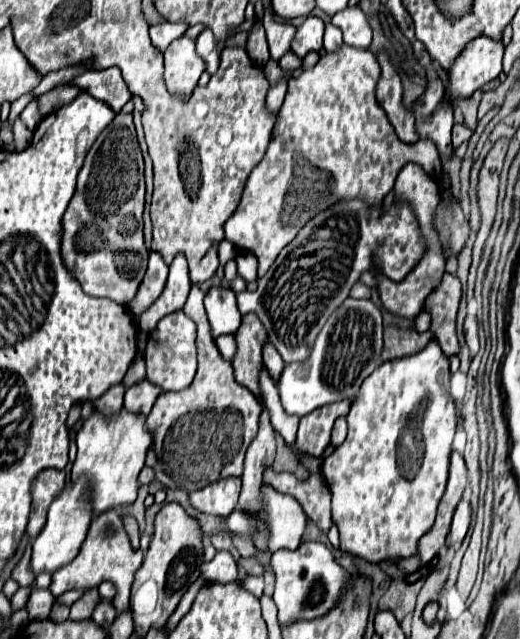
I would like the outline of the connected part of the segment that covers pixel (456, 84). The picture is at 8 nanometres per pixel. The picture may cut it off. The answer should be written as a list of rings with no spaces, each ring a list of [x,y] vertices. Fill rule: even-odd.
[[[476,38],[476,42],[466,46],[460,58],[456,58],[456,64],[450,70],[450,90],[446,92],[446,98],[472,96],[478,88],[498,78],[502,72],[502,56],[502,42]]]

